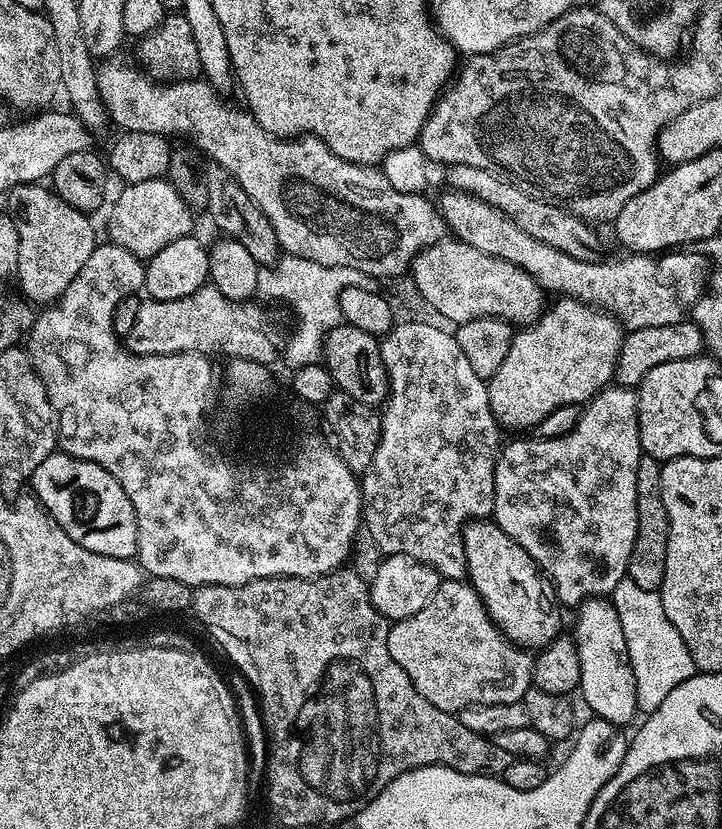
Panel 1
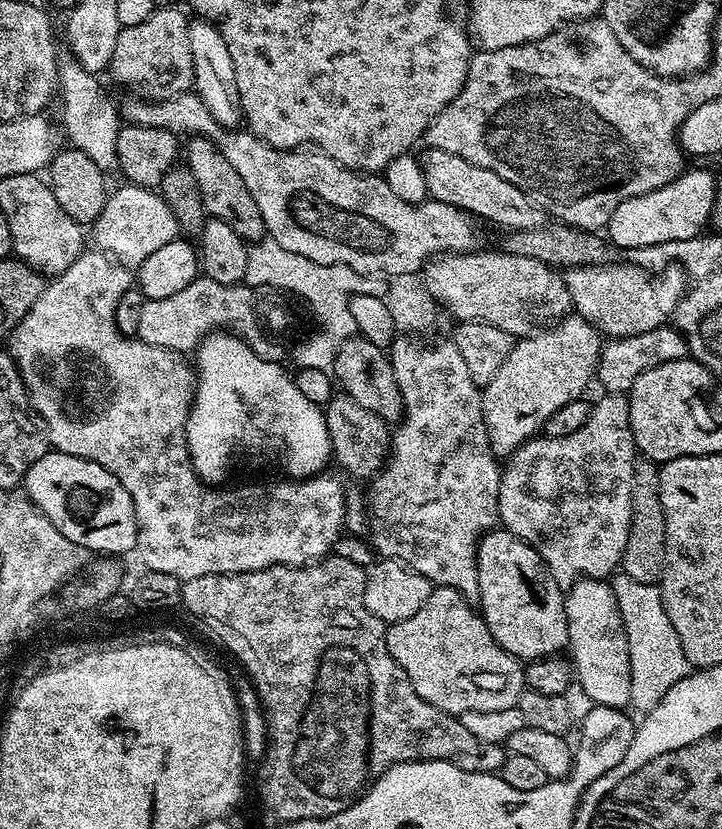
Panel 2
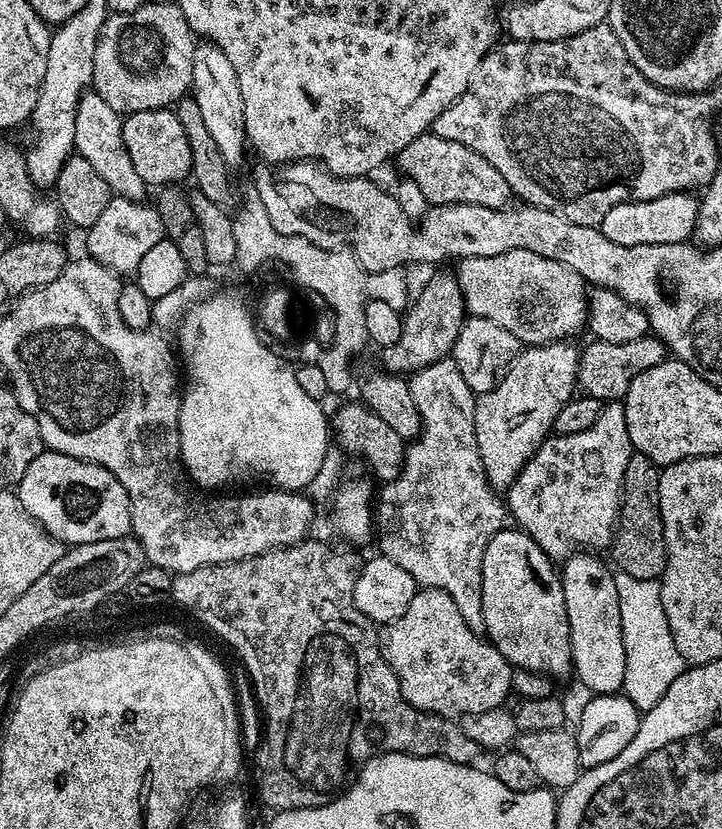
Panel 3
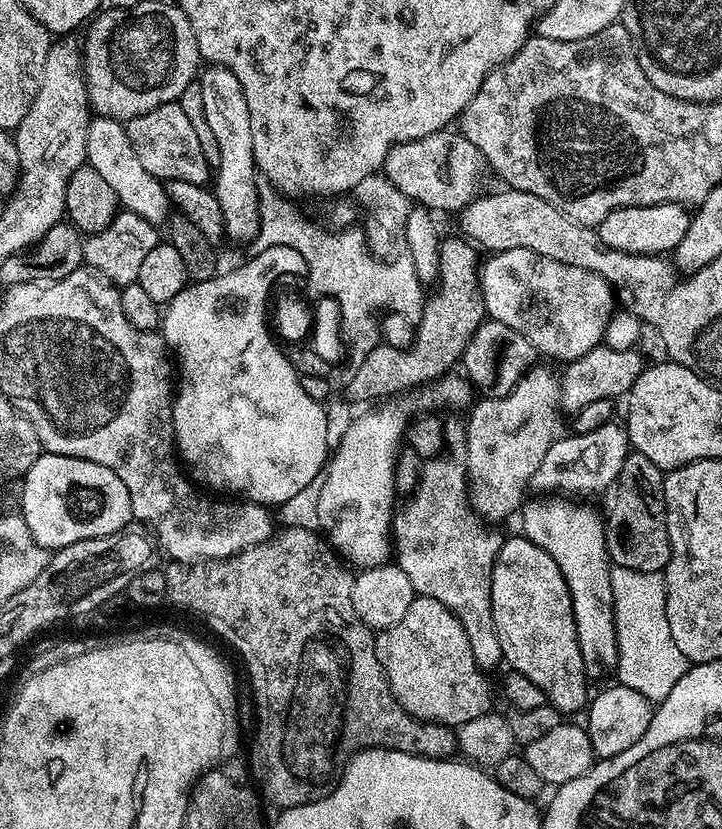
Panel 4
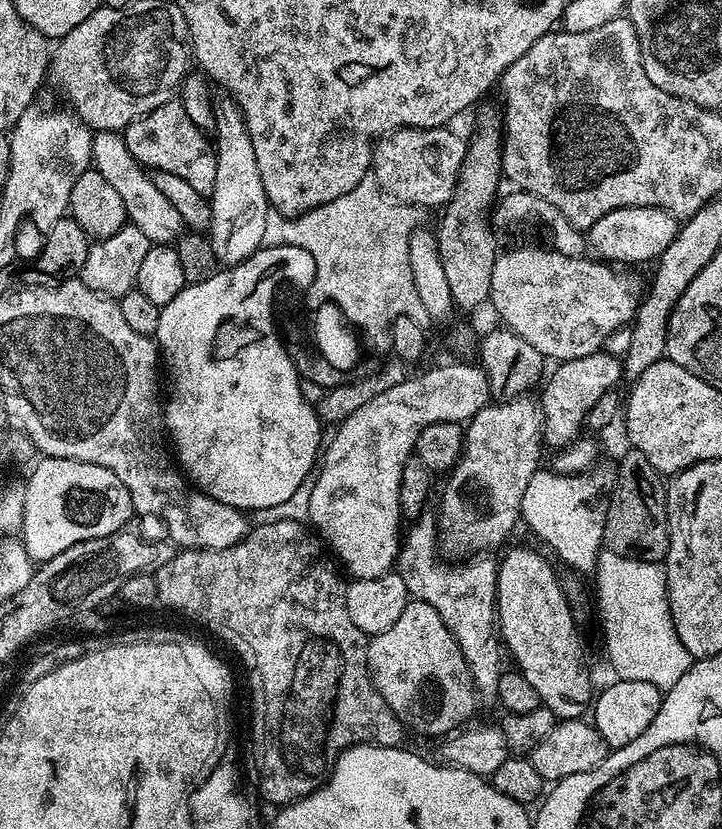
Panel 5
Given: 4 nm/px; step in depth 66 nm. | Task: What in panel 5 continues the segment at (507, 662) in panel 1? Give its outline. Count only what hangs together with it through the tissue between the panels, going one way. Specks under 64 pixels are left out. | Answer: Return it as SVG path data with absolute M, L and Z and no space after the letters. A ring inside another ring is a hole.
M409 599L406 610L402 610L398 617L398 622L394 622L390 630L382 630L382 634L369 639L368 671L372 674L378 694L386 698L386 706L394 710L405 729L412 731L413 728L424 736L447 737L461 726L467 725L473 719L471 716L475 714L476 708L478 709L476 687L466 666L466 658L462 658L462 650L458 650L454 634L450 634L438 610L434 610L434 606L426 606L426 602L421 600Z

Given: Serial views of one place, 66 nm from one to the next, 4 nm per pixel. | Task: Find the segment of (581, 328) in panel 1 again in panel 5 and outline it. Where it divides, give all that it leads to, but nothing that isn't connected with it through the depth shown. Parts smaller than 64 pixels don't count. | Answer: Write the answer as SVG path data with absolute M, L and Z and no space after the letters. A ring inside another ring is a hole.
M528 394L504 398L499 402L501 404L495 404L495 402L485 404L484 408L478 410L472 416L472 419L467 421L464 433L464 454L461 456L459 462L457 462L455 468L451 469L449 476L452 477L449 478L440 500L440 512L438 511L438 546L450 558L464 558L469 554L475 553L477 550L496 550L492 548L498 547L515 530L516 524L519 525L521 523L520 507L522 506L523 494L526 491L526 486L530 483L530 478L533 478L536 470L542 464L540 462L540 448L542 449L542 437L544 435L544 418L540 415L539 403Z

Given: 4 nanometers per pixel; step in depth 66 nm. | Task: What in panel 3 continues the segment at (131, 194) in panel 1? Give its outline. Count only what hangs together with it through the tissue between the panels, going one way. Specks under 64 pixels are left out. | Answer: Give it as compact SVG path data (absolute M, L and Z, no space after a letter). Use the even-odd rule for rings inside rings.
M112 196L106 210L86 229L84 244L88 247L87 255L97 260L102 266L117 274L135 273L138 262L153 246L165 239L162 218L151 203L138 200L127 200L121 196Z

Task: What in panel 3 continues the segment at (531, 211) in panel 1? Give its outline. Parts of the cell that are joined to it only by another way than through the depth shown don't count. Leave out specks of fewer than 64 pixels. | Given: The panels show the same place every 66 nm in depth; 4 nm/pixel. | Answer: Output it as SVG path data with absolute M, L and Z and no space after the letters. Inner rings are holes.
M435 134L414 138L410 146L401 150L398 163L404 171L401 173L422 189L422 194L426 194L428 203L432 206L477 204L491 208L506 208L511 201L508 199L513 199L514 196L506 178L502 178L502 174L498 174L498 170L494 170L494 166L490 166L490 162L486 162L482 154L474 154L474 150L462 146L460 142L450 142L448 138Z

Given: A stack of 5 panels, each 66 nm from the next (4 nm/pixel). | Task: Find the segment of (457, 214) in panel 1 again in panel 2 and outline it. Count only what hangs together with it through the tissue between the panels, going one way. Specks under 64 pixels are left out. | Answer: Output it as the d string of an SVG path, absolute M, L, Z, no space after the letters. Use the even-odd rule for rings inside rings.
M609 262L606 264L583 264L577 268L564 268L562 272L566 286L570 290L570 298L572 299L572 306L575 315L581 316L586 322L593 324L597 330L600 331L605 337L613 340L621 340L622 338L630 338L634 334L646 334L646 330L654 330L655 328L663 328L675 317L676 307L680 305L680 299L684 297L686 291L686 273L679 263L669 263L668 267L661 268L655 274L653 274L647 268L639 268L636 264L629 264L627 262L621 262L621 264L615 264L615 262Z

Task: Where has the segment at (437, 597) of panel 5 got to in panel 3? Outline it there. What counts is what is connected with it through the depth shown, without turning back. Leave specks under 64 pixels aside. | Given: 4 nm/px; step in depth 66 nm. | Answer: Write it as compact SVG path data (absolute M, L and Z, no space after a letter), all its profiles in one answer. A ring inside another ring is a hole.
M451 358L439 360L426 368L419 368L418 371L411 373L407 377L407 381L414 406L418 406L420 435L407 445L402 467L399 469L398 475L395 478L389 479L385 483L389 484L381 492L379 489L378 495L375 497L374 540L375 543L380 543L380 548L378 548L379 555L390 558L390 562L398 562L398 566L402 566L402 570L406 570L406 574L410 574L410 578L414 578L420 588L433 588L434 590L442 590L446 594L450 594L450 598L454 598L454 603L458 605L458 610L462 613L462 618L466 618L466 626L470 626L470 630L483 633L482 556L486 554L486 546L490 542L490 538L494 538L494 534L498 534L506 526L506 504L501 497L500 500L496 497L499 496L497 489L493 488L491 482L486 478L486 470L482 466L482 454L479 453L478 434L476 433L476 426L474 424L474 410L476 409L478 396L477 393L470 390L470 386L466 386L466 378L462 378L455 360Z

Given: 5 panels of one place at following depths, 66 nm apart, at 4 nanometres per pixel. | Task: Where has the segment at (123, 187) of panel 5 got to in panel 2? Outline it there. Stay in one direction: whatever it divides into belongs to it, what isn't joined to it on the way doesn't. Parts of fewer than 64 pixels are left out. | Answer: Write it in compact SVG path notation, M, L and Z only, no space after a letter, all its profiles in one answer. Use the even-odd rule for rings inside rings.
M75 62L61 63L58 68L58 94L64 102L64 128L68 131L67 143L87 154L94 166L106 174L118 165L118 134L122 121L117 105L108 98L108 92L100 85L101 77Z

